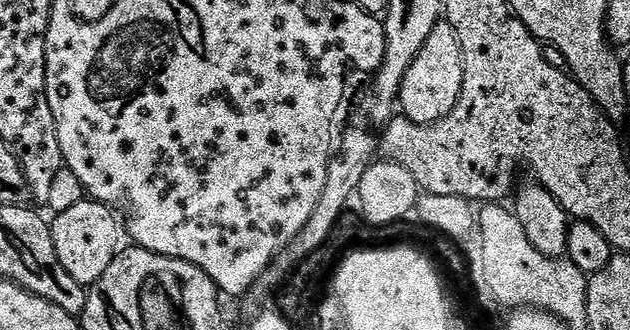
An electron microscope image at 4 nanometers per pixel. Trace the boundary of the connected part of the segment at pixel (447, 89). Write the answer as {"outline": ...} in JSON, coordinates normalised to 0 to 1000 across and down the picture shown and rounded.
{"outline":[[[700,58],[681,94],[681,118],[675,118],[675,142],[656,179],[649,215],[643,215],[643,239],[633,267],[632,327],[638,352],[648,355],[663,379],[679,379],[698,367],[729,309],[735,261],[735,182],[732,179],[732,130],[725,118],[725,94],[706,58]]]}

